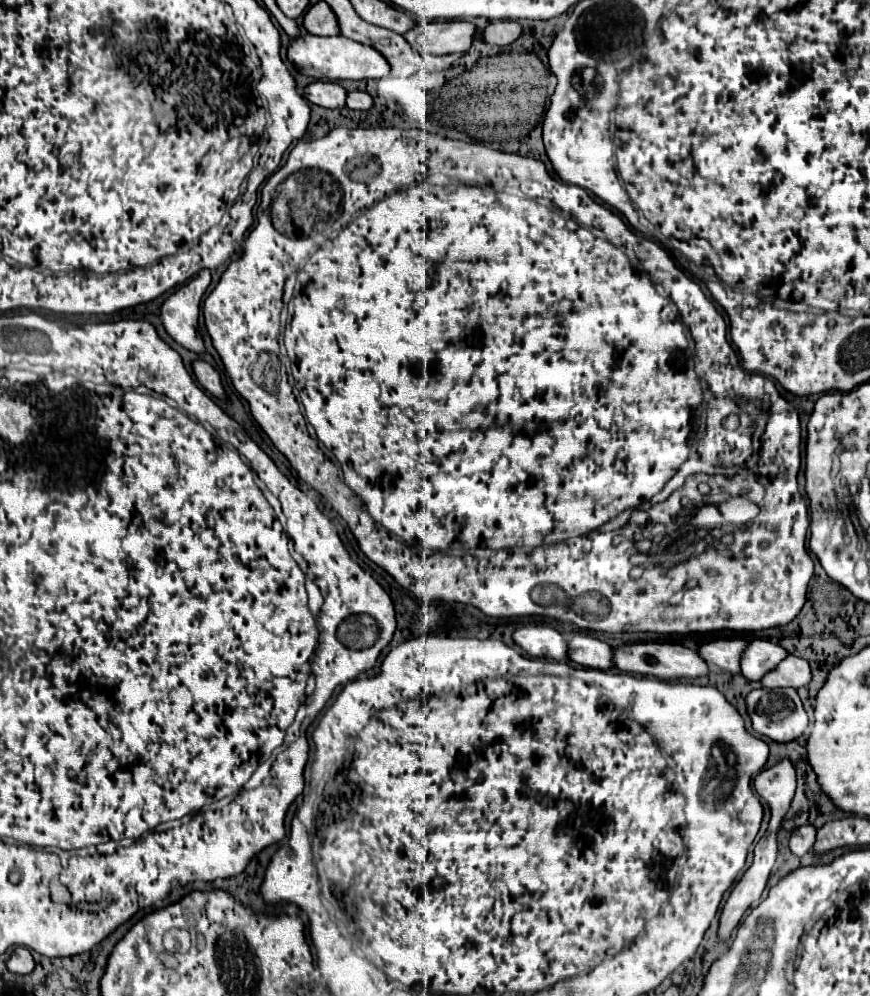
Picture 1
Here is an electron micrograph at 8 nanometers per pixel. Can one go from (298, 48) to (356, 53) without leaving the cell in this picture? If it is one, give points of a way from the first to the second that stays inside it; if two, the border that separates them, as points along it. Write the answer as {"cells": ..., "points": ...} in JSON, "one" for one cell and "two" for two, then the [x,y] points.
{"cells":"one","points":[[327,65]]}

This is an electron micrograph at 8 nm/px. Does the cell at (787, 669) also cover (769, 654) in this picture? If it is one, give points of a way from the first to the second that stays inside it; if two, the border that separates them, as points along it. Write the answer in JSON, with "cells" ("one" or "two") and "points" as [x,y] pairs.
{"cells":"two","points":[[758,684],[760,678],[767,671],[775,669],[788,654]]}

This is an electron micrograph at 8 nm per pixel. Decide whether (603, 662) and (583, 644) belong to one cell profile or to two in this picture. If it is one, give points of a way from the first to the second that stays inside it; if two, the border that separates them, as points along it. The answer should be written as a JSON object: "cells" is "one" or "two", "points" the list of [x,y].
{"cells":"one","points":[[599,647]]}

